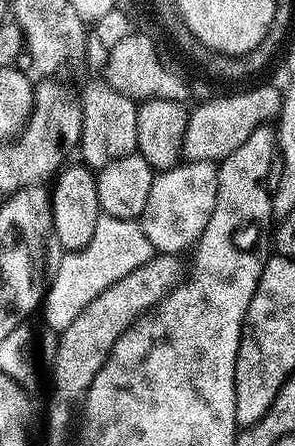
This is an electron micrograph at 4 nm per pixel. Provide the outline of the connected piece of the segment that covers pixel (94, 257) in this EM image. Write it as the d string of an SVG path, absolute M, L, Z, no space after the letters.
M100 214L97 218L97 230L93 230L89 246L77 253L64 252L57 266L57 274L53 274L41 305L42 323L55 329L56 333L63 333L69 326L73 326L73 318L83 313L89 302L109 290L113 282L121 282L125 274L133 274L137 266L145 266L145 262L149 262L153 255L156 255L155 247L149 242L149 238L145 238L145 230L139 220Z

